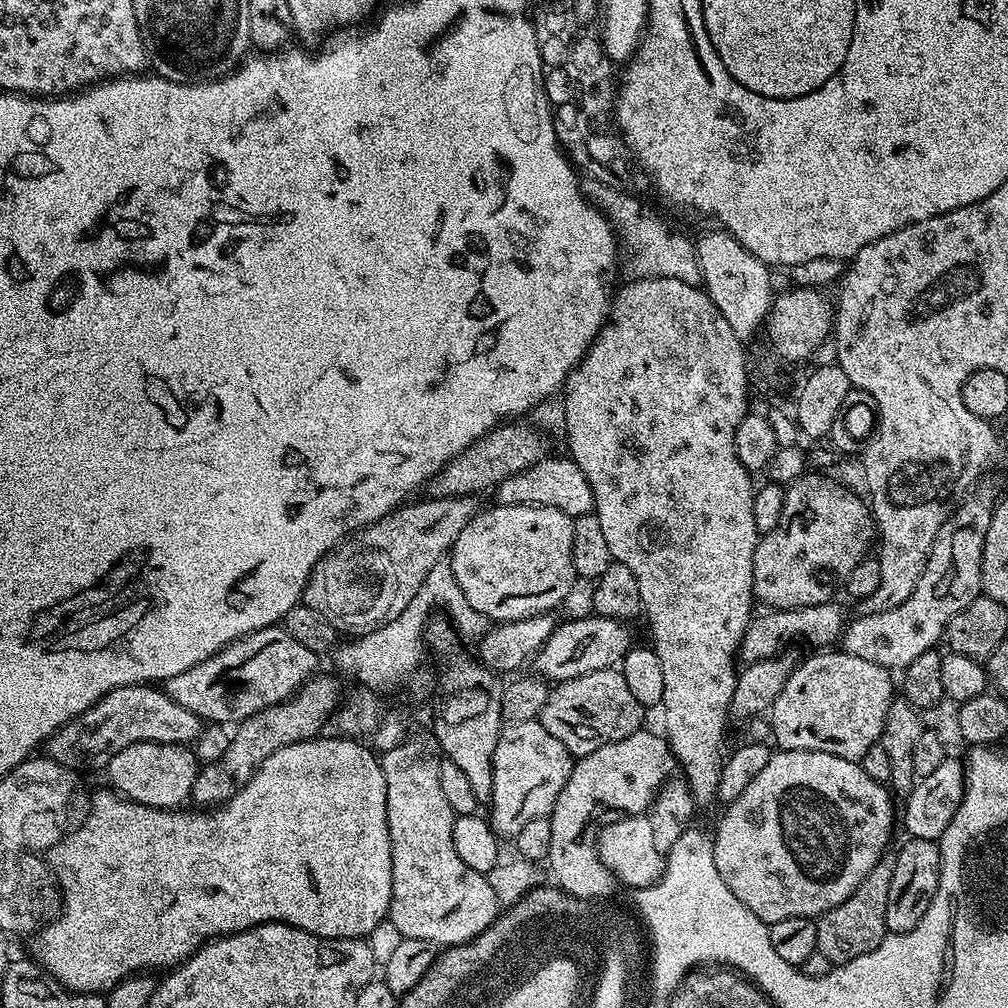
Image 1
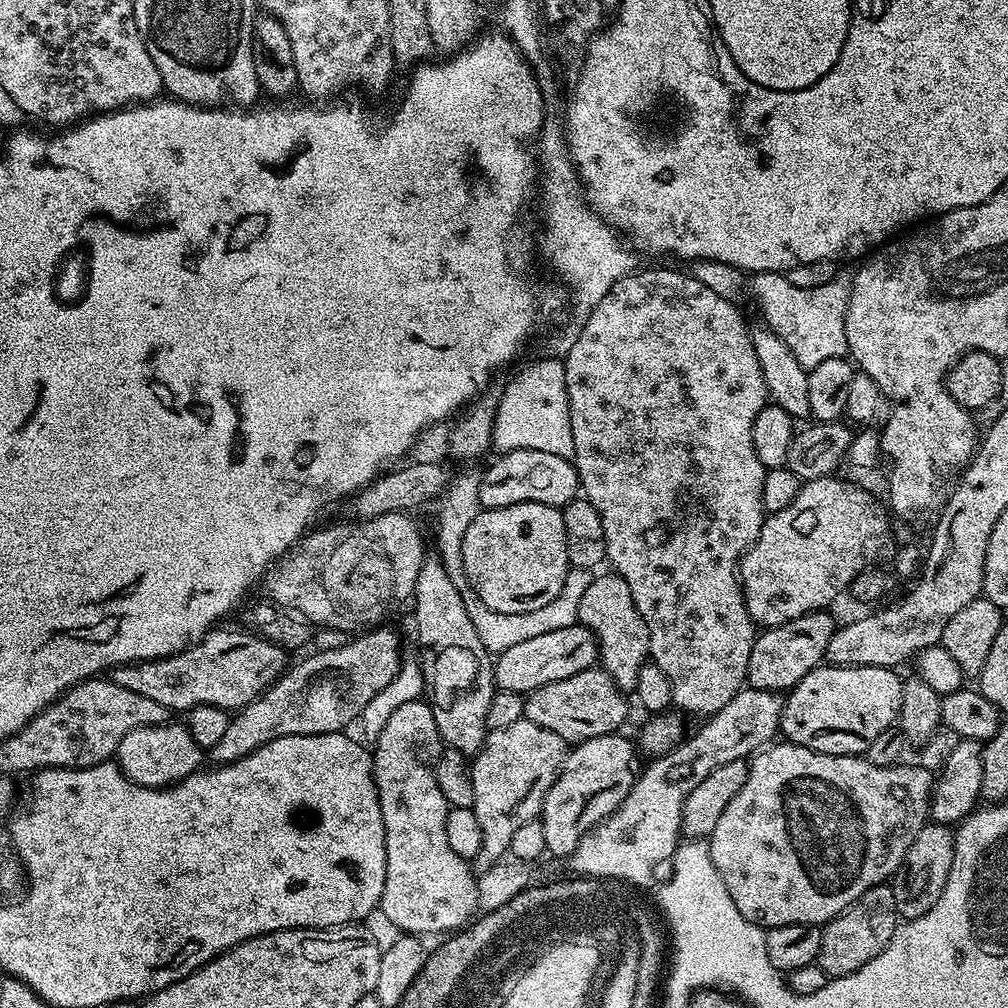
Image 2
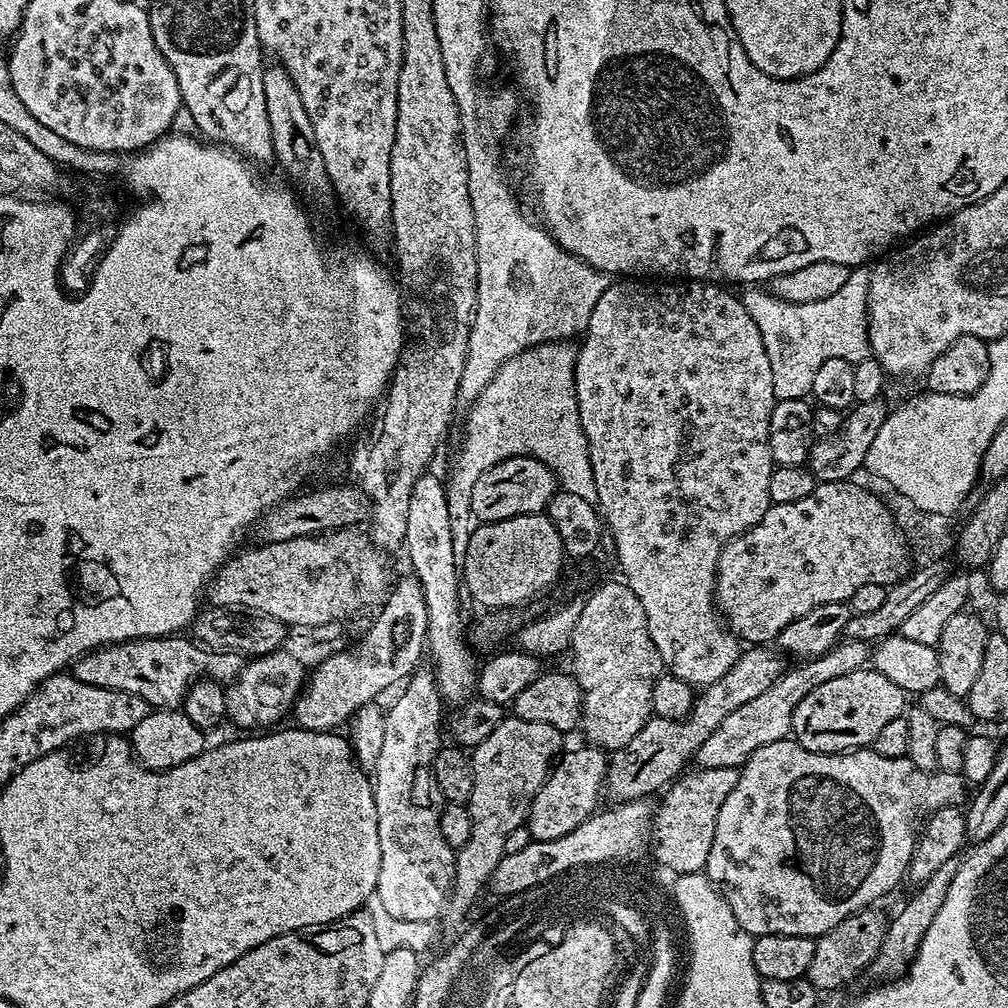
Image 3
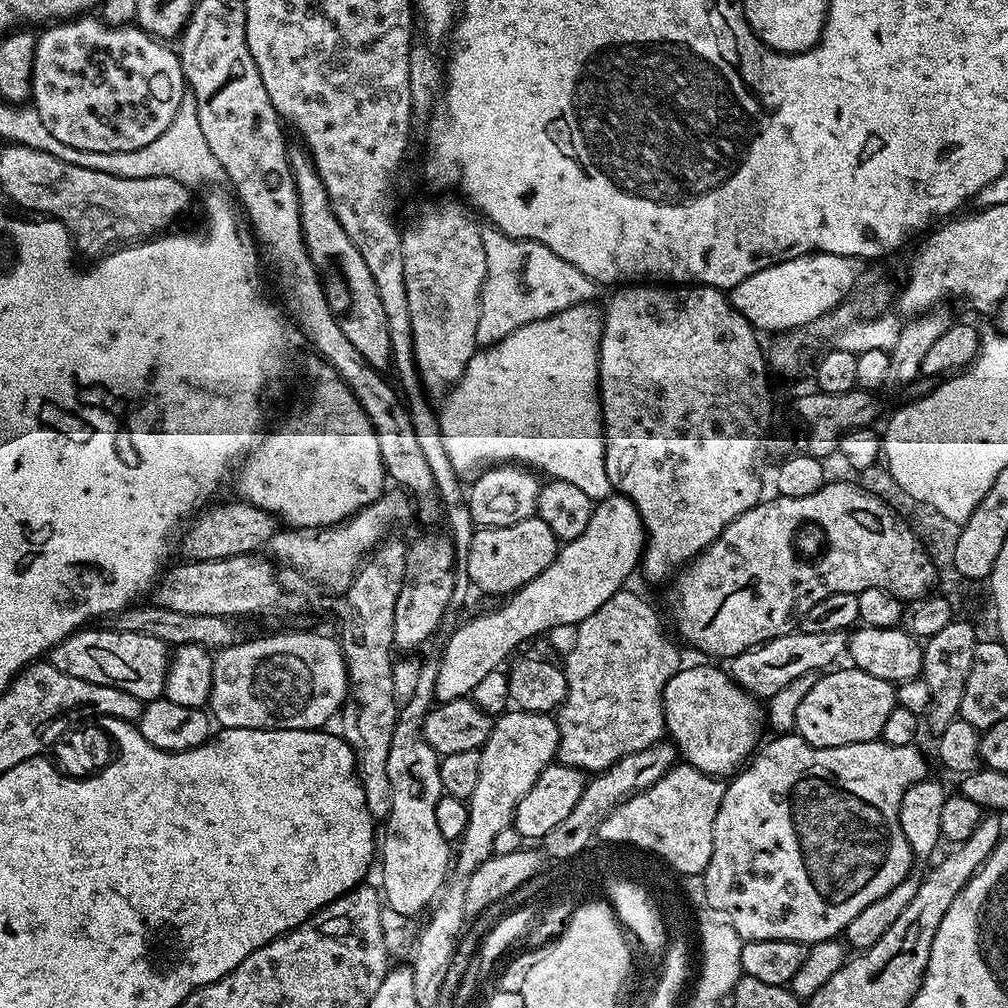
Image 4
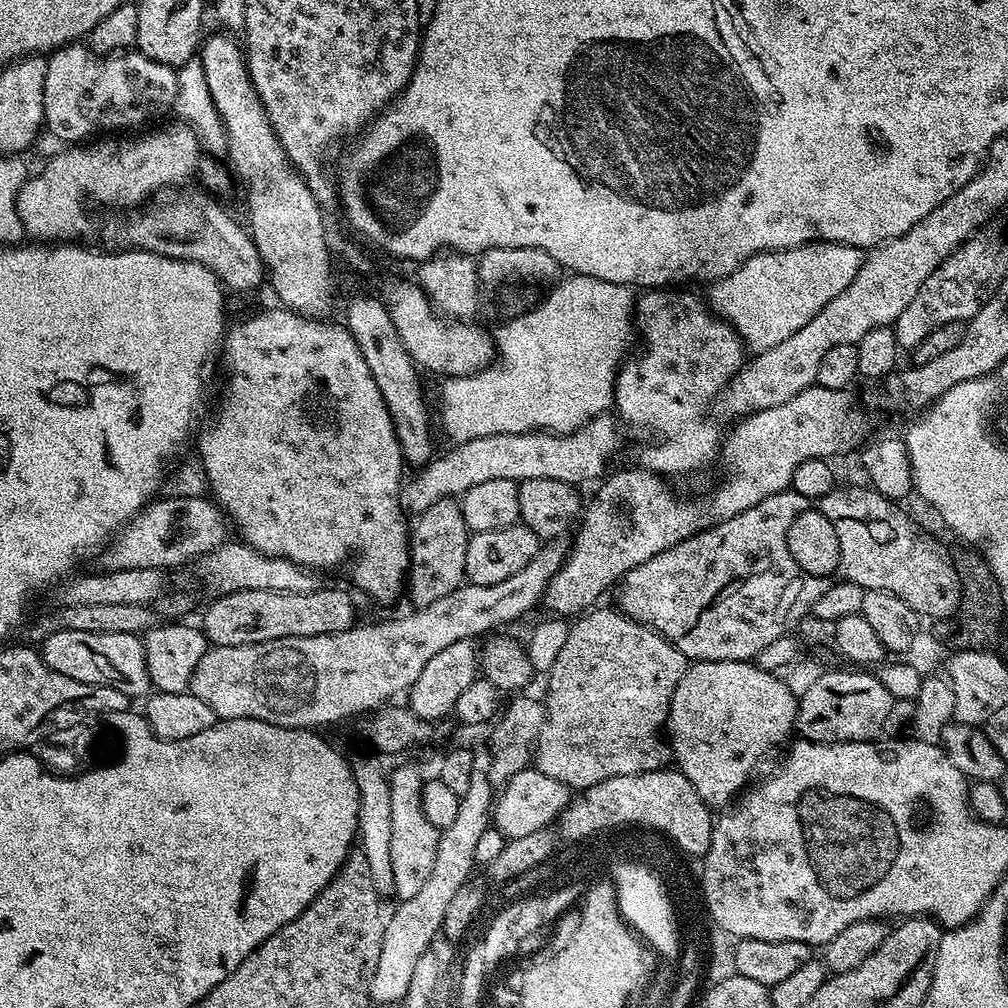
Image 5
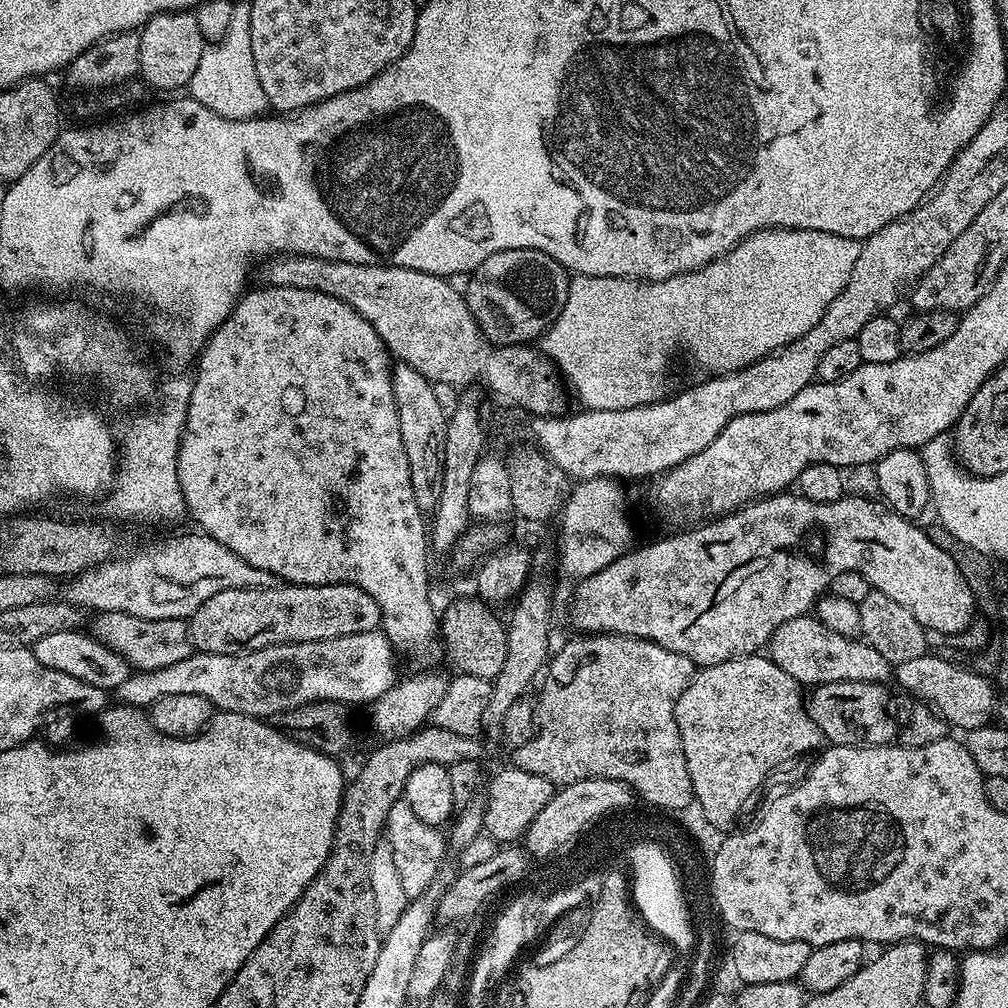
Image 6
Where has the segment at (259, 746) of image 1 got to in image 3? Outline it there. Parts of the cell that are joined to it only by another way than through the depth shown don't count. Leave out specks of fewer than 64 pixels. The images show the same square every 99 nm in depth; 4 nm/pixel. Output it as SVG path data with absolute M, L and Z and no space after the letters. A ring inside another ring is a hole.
M389 591L387 602L373 616L376 617L360 644L326 657L313 672L311 669L306 691L292 705L295 727L311 732L339 729L339 724L340 727L347 725L359 708L373 703L387 688L395 689L421 667L423 660L420 659L425 659L428 642L426 610L400 610L400 594Z

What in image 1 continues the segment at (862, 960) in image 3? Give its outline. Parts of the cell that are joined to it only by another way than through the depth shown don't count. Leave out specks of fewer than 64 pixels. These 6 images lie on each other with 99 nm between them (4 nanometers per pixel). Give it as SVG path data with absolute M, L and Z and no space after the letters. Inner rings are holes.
M886 854L876 863L874 870L862 878L862 882L838 906L834 906L823 916L816 920L816 929L818 930L818 942L816 950L826 954L830 958L832 965L845 964L854 958L862 958L862 954L870 954L885 936L889 935L886 926L886 906L890 902L890 878L894 878L895 855Z

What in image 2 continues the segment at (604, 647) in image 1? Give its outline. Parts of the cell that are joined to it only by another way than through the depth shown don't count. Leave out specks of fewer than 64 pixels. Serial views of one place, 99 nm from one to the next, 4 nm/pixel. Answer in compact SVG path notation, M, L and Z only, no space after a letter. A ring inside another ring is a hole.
M577 622L566 629L553 630L548 634L537 635L526 642L517 643L495 657L496 687L499 690L514 690L527 694L546 686L550 682L562 682L582 670L593 667L600 655L600 643L589 628Z

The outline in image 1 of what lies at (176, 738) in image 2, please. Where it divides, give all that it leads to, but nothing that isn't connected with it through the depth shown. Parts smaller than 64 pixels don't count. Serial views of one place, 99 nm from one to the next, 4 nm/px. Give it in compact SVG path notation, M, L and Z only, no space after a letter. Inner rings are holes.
M134 742L126 750L118 750L108 763L106 775L113 789L127 800L145 804L151 808L179 809L183 800L192 795L194 778L198 771L195 751L183 744L159 744L158 742Z

